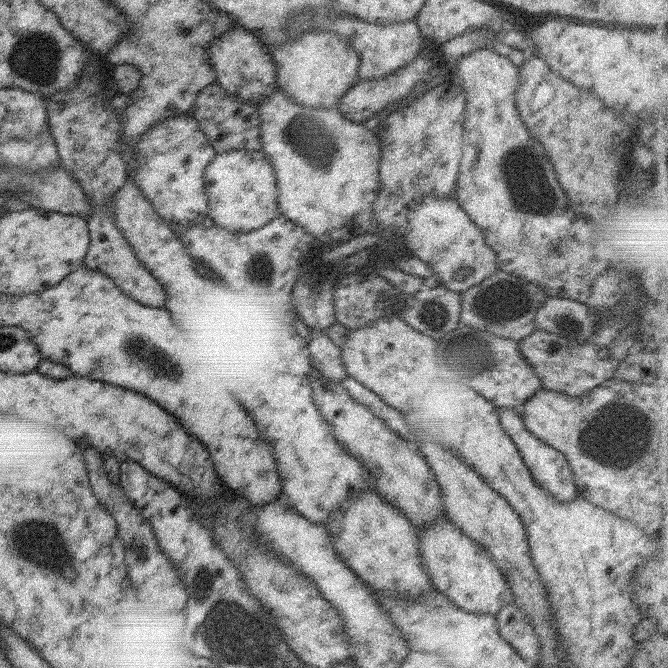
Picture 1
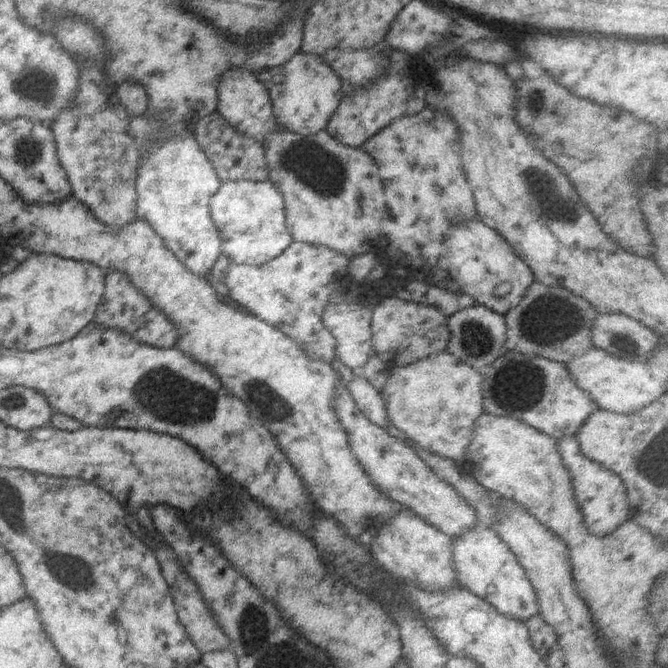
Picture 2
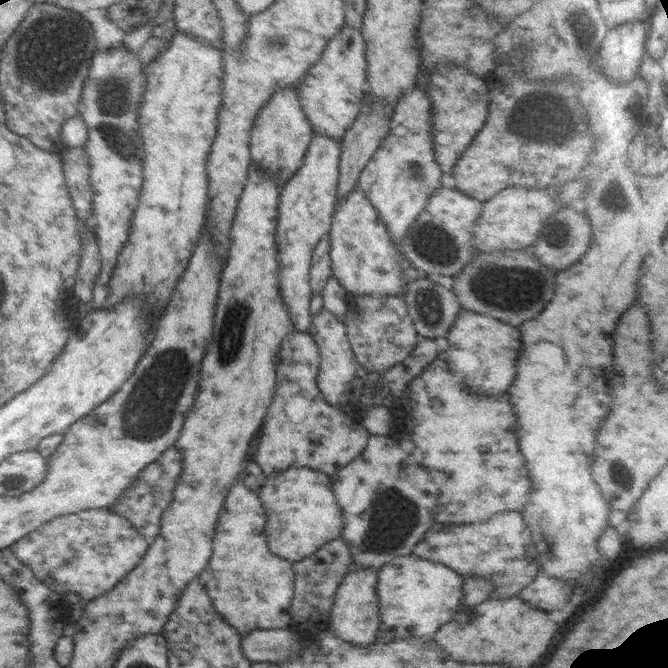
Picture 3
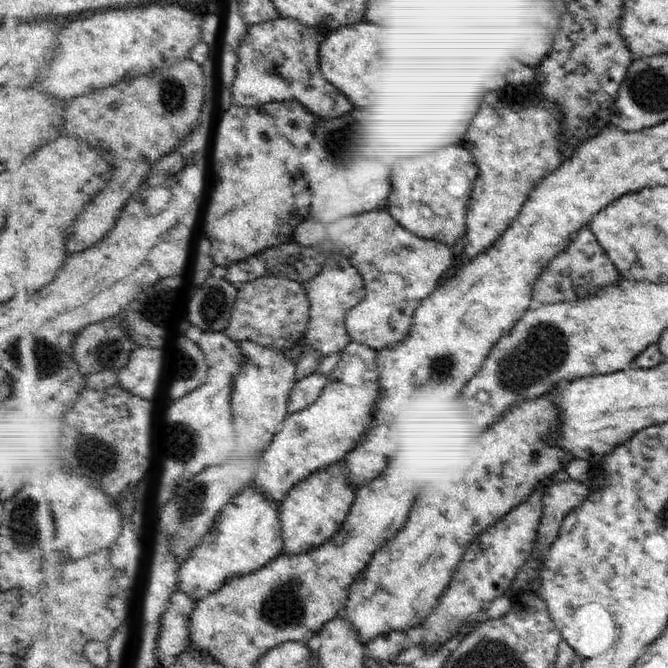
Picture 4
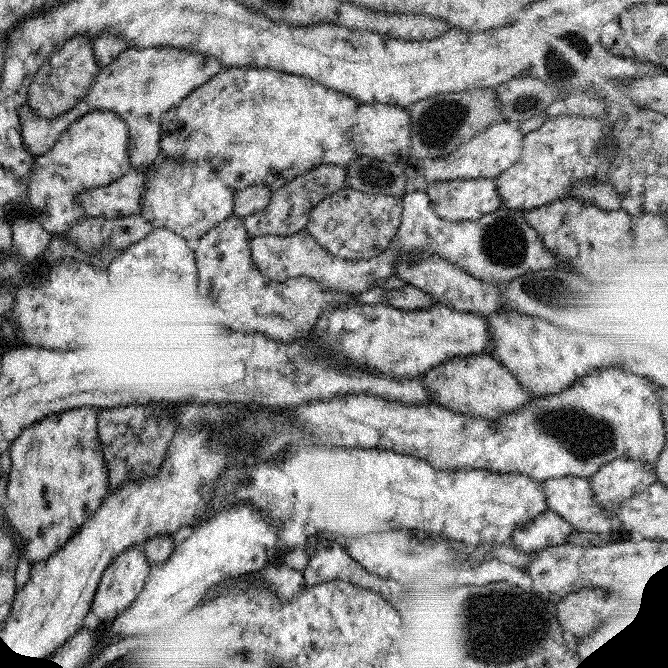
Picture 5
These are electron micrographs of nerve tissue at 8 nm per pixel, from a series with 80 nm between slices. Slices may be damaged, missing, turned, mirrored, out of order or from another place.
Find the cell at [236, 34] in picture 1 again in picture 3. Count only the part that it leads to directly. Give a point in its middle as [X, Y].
[354, 619]

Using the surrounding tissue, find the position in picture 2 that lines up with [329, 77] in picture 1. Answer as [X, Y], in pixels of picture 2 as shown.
[315, 101]

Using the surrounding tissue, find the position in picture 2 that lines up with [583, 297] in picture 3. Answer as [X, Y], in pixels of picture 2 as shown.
[608, 285]

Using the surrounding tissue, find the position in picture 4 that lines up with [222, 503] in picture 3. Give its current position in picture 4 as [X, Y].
[501, 230]

